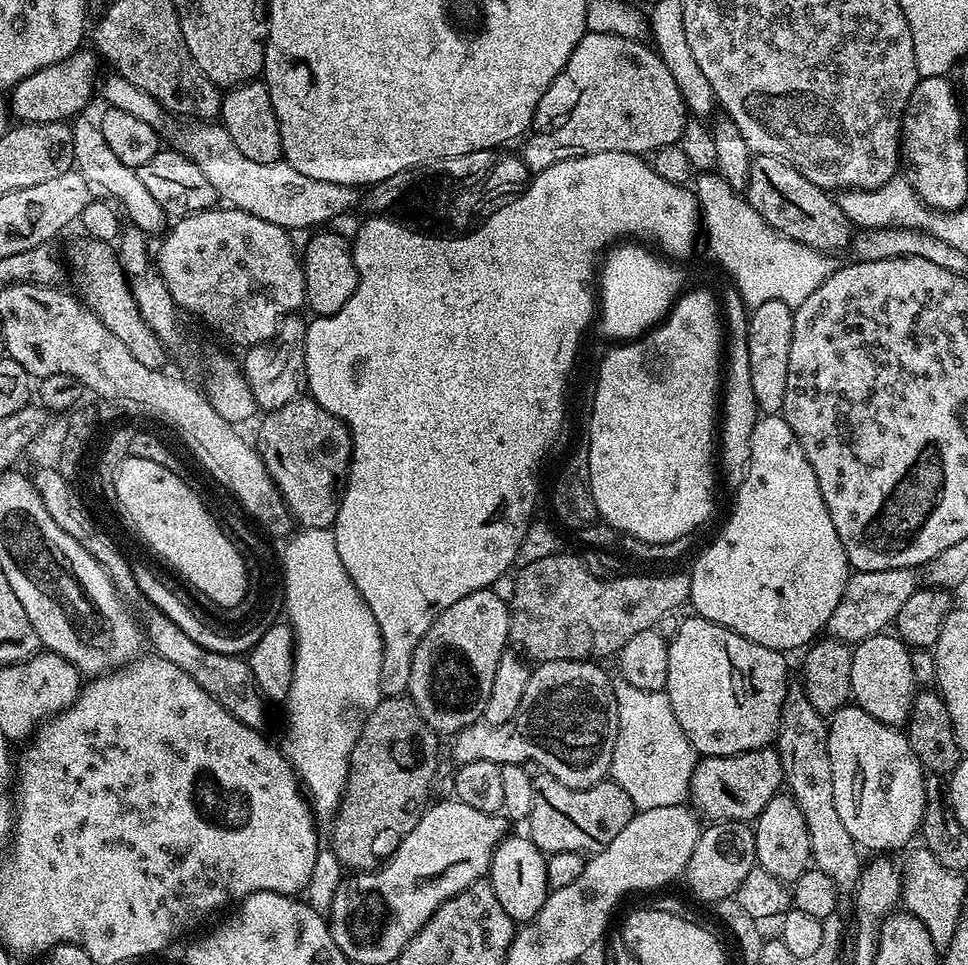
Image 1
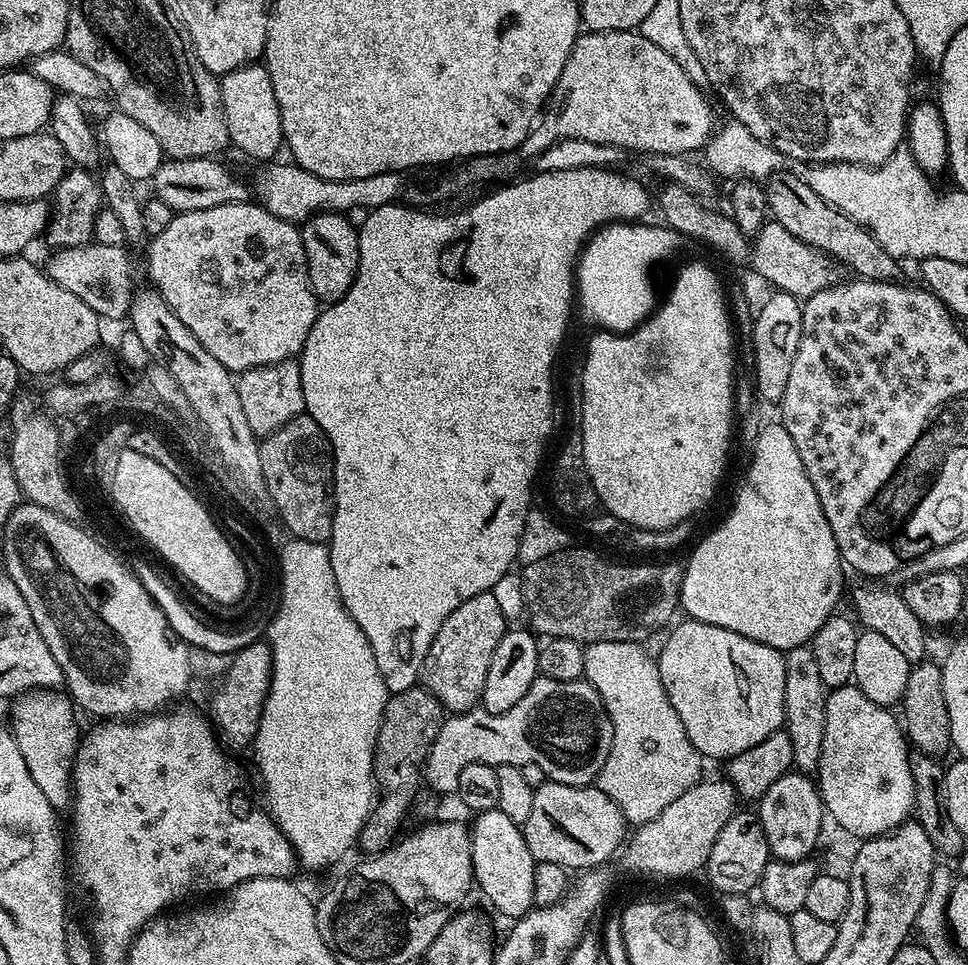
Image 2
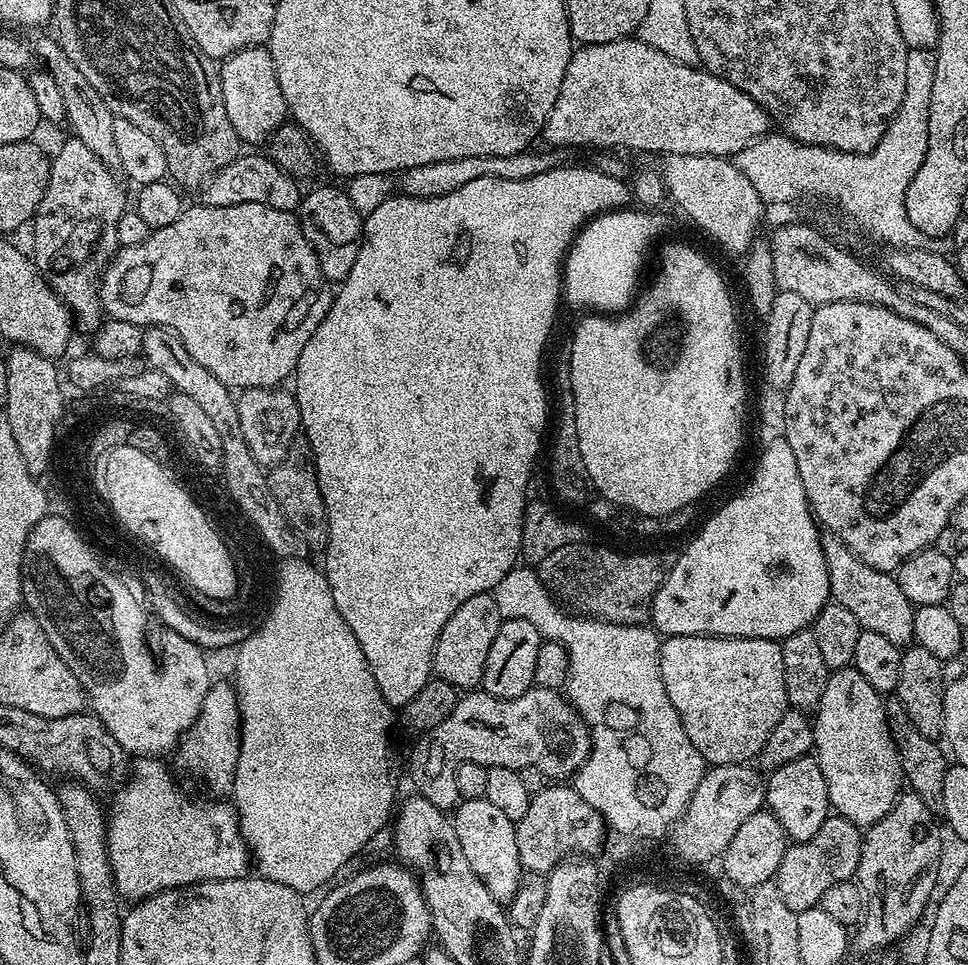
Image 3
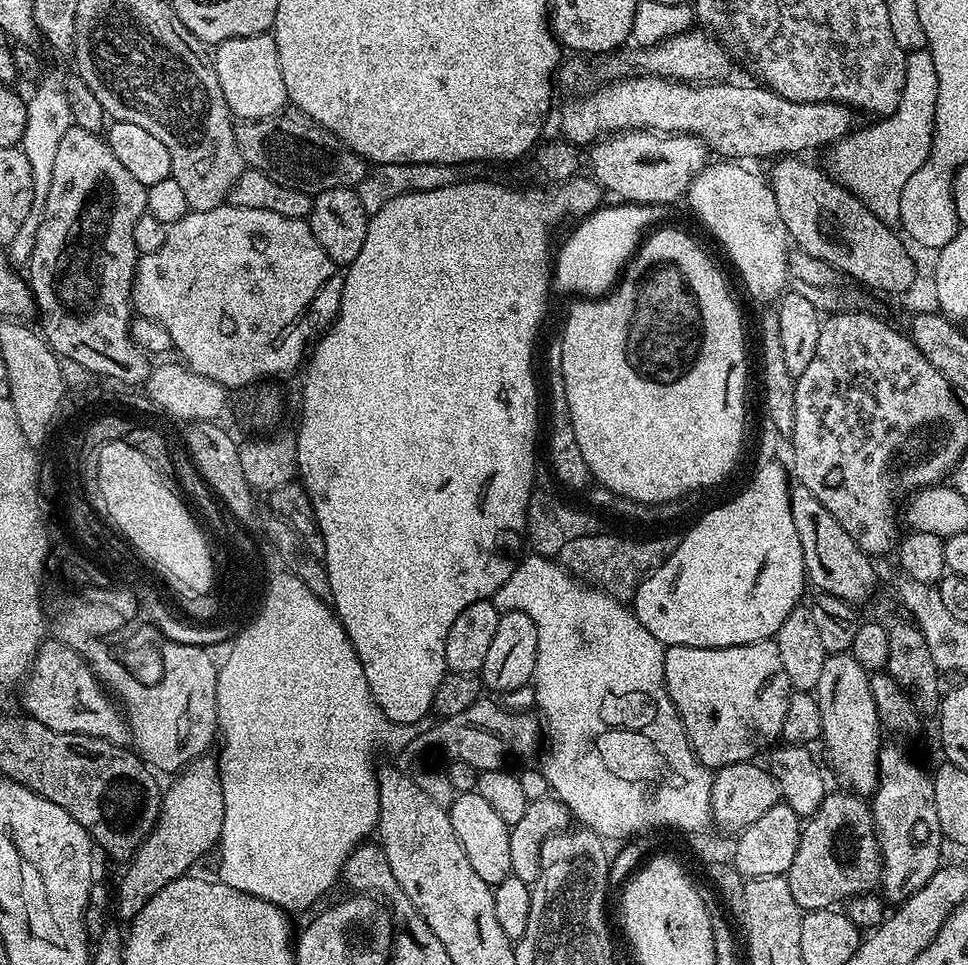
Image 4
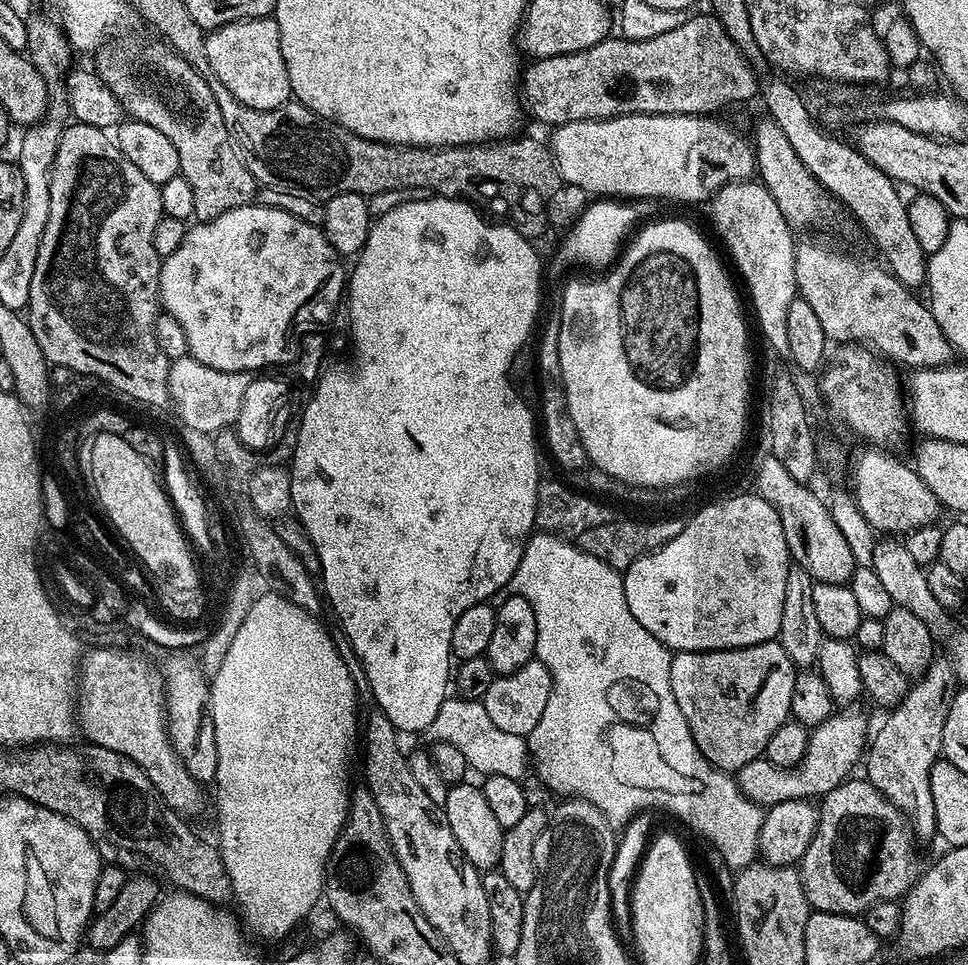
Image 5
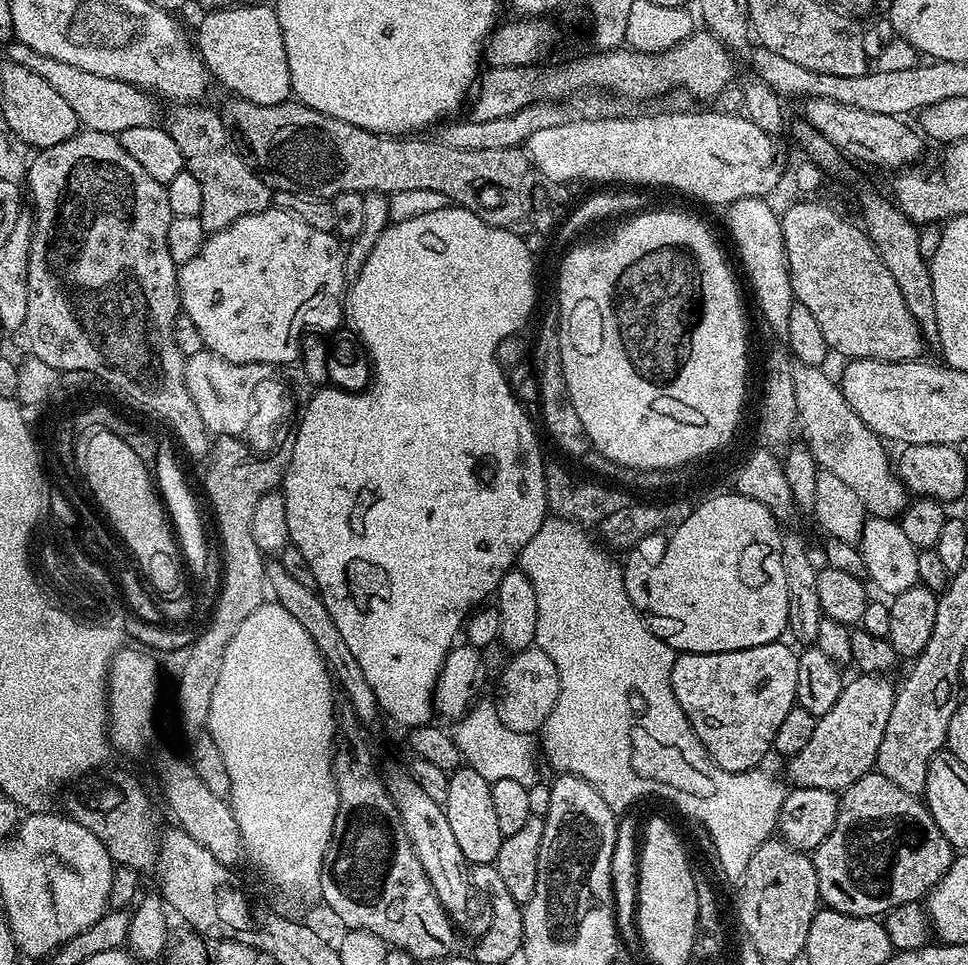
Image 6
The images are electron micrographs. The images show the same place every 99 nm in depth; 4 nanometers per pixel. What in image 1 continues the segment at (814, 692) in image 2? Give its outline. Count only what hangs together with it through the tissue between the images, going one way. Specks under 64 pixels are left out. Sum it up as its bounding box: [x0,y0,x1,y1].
[774,683,861,893]

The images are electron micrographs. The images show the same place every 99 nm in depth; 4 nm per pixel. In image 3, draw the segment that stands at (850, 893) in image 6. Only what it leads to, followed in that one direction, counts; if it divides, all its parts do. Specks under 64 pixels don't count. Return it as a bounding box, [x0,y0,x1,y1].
[774,814,861,912]

